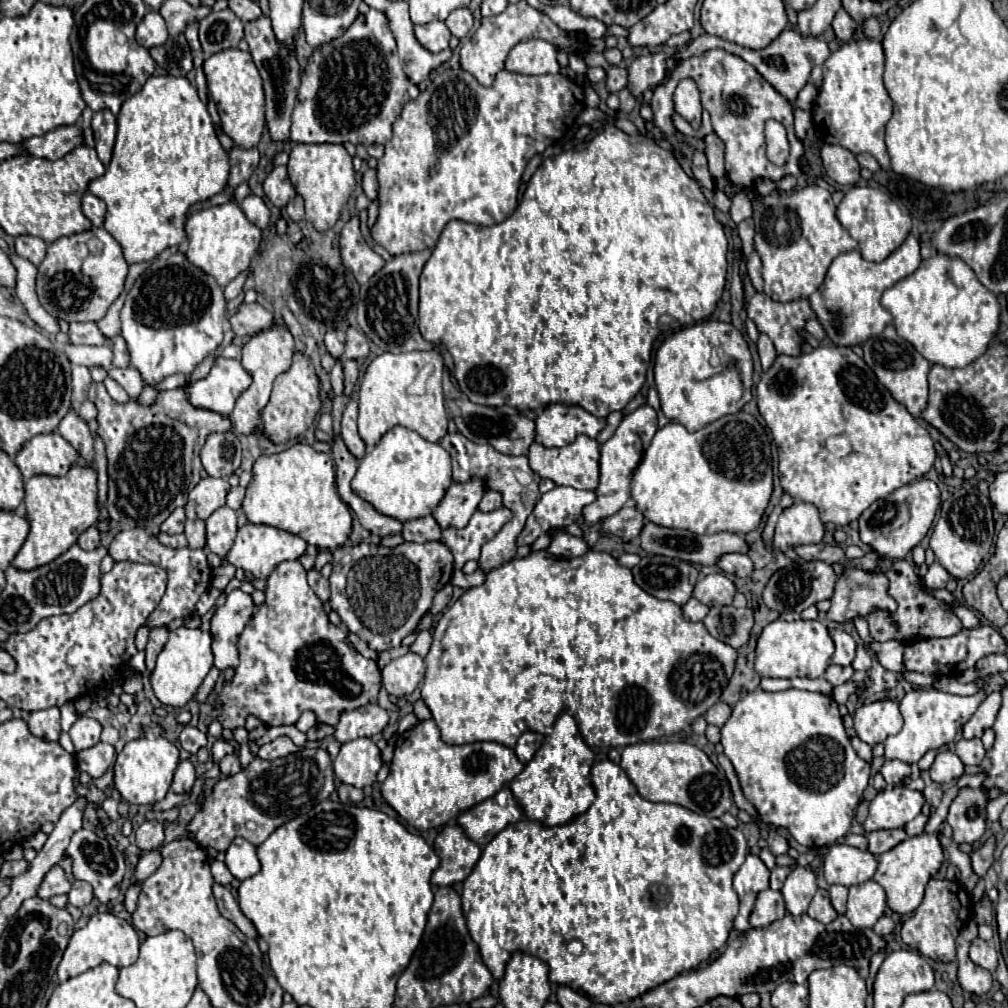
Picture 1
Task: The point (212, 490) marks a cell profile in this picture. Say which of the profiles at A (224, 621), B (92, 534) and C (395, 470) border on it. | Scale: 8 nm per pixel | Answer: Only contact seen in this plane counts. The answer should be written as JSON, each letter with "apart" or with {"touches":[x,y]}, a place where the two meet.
{"A":"apart","B":"apart","C":"apart"}

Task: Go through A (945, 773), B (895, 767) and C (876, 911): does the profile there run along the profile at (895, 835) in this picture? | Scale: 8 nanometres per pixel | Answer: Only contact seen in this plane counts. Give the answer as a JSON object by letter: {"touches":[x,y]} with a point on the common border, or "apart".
{"A":"apart","B":"apart","C":"apart"}

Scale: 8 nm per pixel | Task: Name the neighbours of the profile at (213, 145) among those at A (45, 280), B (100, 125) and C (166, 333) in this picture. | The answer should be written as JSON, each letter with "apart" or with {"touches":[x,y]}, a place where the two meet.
{"A":{"touches":[118,242]},"B":{"touches":[114,141]},"C":{"touches":[159,254]}}

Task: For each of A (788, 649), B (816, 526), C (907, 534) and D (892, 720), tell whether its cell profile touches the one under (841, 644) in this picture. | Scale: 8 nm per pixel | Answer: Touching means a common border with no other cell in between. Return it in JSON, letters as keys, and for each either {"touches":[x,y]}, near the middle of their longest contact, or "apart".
{"A":{"touches":[833,645]},"B":"apart","C":"apart","D":"apart"}

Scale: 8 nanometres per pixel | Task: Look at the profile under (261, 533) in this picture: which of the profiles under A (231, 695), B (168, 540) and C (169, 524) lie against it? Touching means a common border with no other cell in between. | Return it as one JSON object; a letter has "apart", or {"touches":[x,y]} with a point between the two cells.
{"A":{"touches":[278,565]},"B":"apart","C":"apart"}

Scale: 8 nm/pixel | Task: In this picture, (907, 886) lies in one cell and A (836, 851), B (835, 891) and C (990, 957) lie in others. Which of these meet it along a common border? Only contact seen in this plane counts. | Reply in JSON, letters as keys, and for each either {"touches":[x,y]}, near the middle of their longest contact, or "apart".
{"A":{"touches":[876,866]},"B":"apart","C":"apart"}

